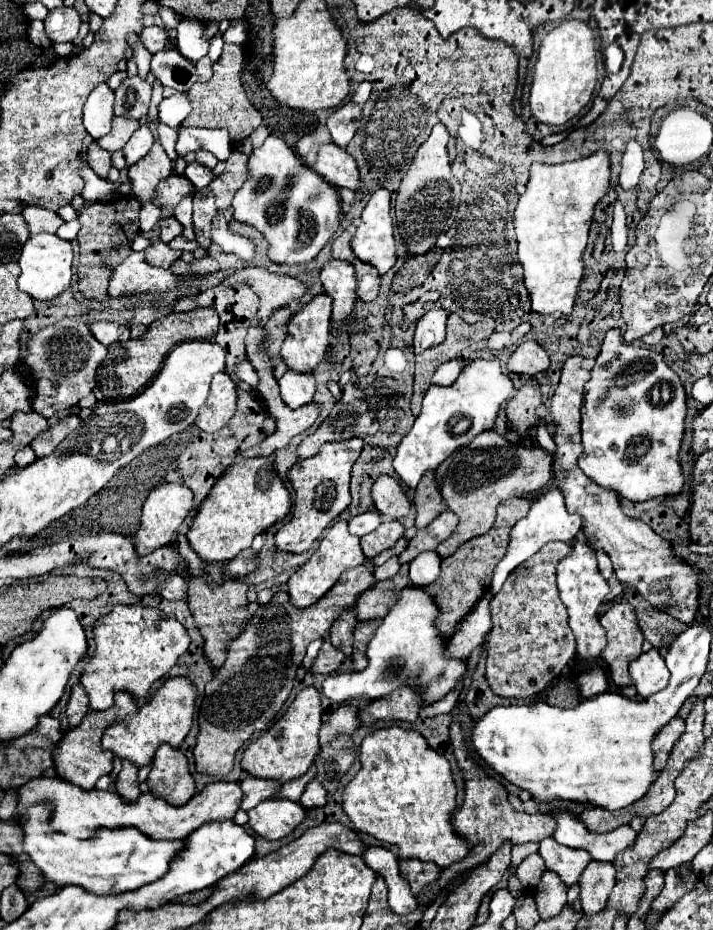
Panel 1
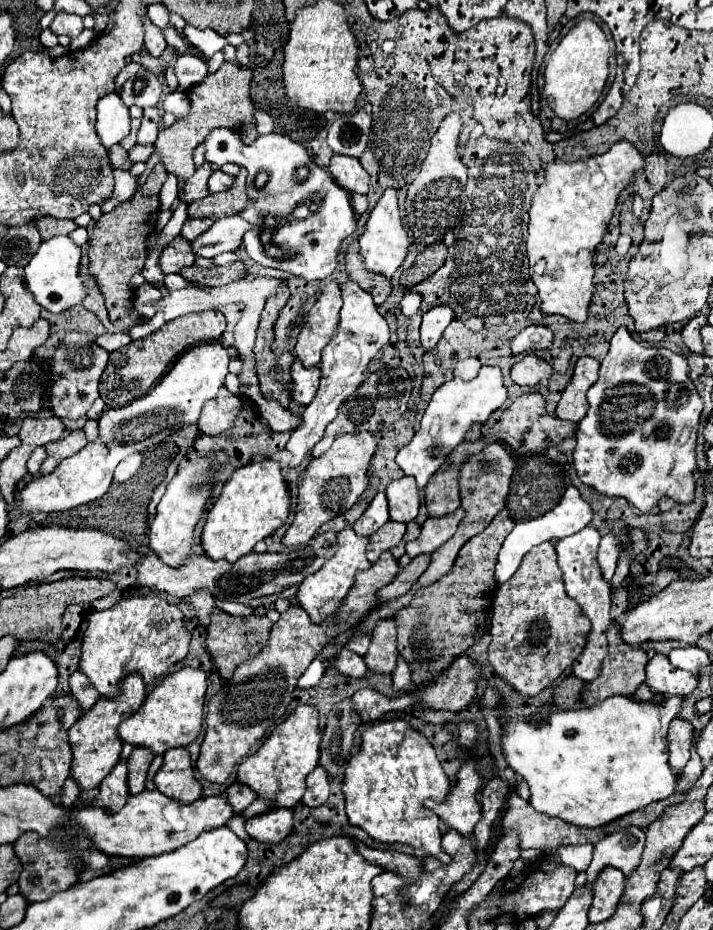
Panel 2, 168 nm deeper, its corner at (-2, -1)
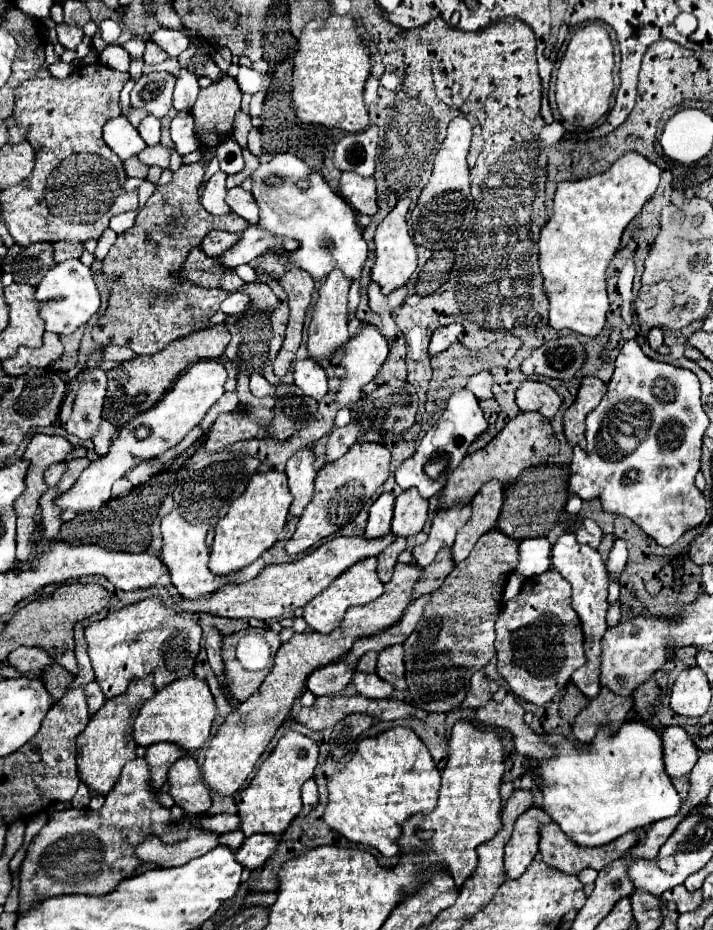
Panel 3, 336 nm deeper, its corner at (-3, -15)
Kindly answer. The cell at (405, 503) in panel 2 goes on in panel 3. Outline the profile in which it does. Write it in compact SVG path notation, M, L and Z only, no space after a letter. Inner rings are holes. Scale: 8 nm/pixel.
M416 488L404 490L400 496L396 496L394 506L394 518L392 518L392 532L396 536L416 536L428 514L428 502L416 492Z

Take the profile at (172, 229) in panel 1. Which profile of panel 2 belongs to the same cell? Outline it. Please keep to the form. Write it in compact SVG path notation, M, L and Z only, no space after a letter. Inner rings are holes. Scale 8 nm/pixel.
M203 218L203 220L187 220L185 226L183 226L183 230L181 230L181 236L187 238L189 242L193 242L199 234L207 232L207 230L211 228L211 224L213 224L211 218Z

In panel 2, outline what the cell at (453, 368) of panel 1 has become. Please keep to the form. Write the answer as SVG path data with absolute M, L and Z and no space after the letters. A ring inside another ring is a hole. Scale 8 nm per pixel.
M465 358L465 360L457 362L457 366L455 366L455 376L457 376L457 378L463 378L463 380L471 380L471 378L477 376L479 368L481 368L479 358Z

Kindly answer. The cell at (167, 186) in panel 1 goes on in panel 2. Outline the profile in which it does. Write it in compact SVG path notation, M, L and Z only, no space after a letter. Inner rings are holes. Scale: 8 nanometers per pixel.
M205 162L203 166L199 166L199 168L195 170L195 174L185 182L185 192L181 194L181 200L189 204L189 202L193 202L193 200L205 198L205 196L209 194L209 190L207 190L207 180L209 180L211 174L213 174L213 170L211 170L211 164L209 164L209 162Z

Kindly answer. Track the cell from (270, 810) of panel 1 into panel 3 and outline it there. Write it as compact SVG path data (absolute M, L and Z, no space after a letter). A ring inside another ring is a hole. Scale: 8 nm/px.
M252 834L244 840L244 844L236 850L236 858L240 858L240 864L246 868L258 868L264 864L270 856L274 856L278 848L278 838L272 834Z

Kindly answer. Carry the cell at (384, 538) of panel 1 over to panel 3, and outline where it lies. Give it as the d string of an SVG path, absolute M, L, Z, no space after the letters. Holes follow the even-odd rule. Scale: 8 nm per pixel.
M396 536L394 542L392 542L384 552L380 552L380 554L376 556L376 560L378 560L376 572L378 572L378 578L380 578L382 582L388 582L388 580L390 580L392 568L394 568L394 564L396 564L396 558L398 558L398 554L400 554L404 548L406 548L406 538Z

